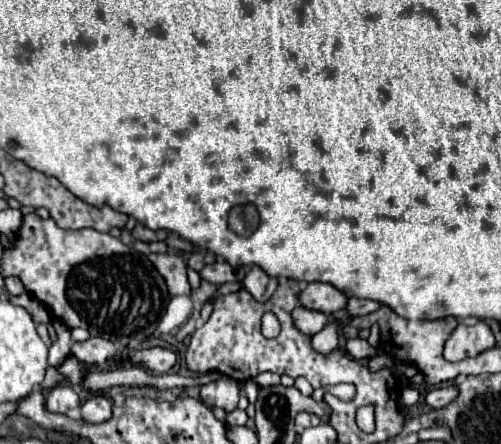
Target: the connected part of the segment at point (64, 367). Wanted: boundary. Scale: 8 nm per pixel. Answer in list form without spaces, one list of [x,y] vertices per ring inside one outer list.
[[[69,356],[69,358],[59,366],[59,372],[65,374],[65,376],[67,376],[71,382],[75,382],[75,384],[81,384],[81,380],[83,380],[81,362],[77,362],[77,358],[73,358],[73,356]]]

